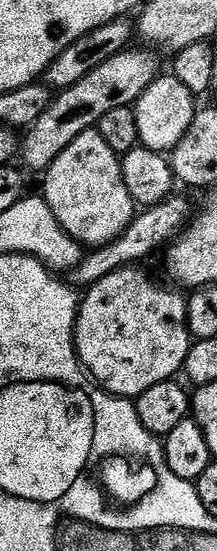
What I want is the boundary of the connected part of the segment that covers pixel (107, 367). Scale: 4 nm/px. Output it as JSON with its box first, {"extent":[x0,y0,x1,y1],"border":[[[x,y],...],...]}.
{"extent":[76,266,194,398],"border":[[[125,266],[106,274],[106,278],[102,278],[97,284],[91,285],[87,289],[88,292],[78,304],[76,314],[76,354],[80,357],[81,365],[90,373],[91,379],[99,384],[106,392],[111,392],[114,396],[121,398],[135,398],[141,396],[146,390],[150,390],[150,386],[158,386],[158,382],[170,380],[183,369],[186,354],[193,346],[194,337],[188,331],[188,302],[185,293],[175,292],[172,288],[163,288],[156,280],[151,280],[144,272],[139,272],[139,267]]]}

